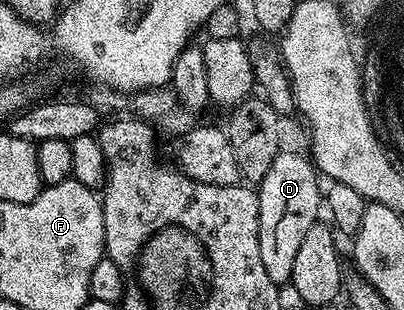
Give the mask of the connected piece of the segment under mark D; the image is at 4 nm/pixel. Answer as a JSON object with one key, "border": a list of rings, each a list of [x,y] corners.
{"border":[[[282,149],[274,157],[266,177],[258,184],[260,196],[260,228],[258,229],[258,250],[262,252],[262,265],[270,281],[278,285],[289,282],[294,273],[294,257],[306,238],[310,225],[321,218],[322,187],[316,184],[318,172],[315,163],[307,154]]]}

